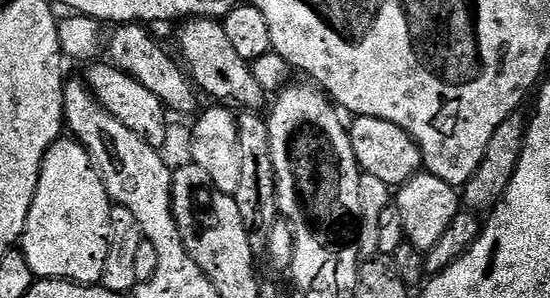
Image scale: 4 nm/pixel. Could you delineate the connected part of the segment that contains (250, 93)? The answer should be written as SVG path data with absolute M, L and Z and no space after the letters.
M191 17L183 20L180 28L182 30L178 33L178 49L182 52L181 60L188 70L189 78L203 94L206 92L208 96L218 100L215 102L225 103L230 107L239 105L237 108L242 111L258 111L263 108L262 104L267 104L268 94L260 87L260 83L256 83L251 62L240 59L240 54L232 48L221 20Z

